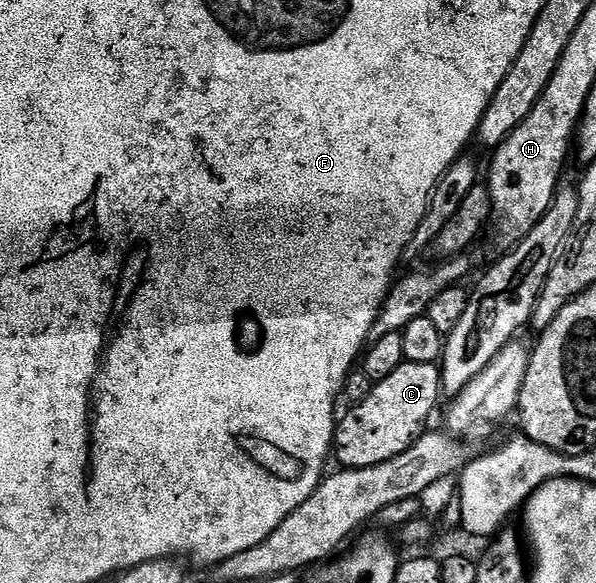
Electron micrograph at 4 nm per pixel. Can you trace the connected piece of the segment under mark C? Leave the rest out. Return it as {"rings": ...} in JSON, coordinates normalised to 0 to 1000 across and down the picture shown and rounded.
{"rings":[[[681,619],[649,650],[631,655],[616,684],[594,693],[579,717],[567,720],[559,744],[557,775],[565,784],[565,798],[582,804],[602,801],[629,801],[629,794],[649,794],[649,787],[663,787],[663,780],[676,780],[683,767],[695,763],[716,739],[713,729],[720,714],[733,702],[733,686],[742,684],[740,635],[733,626],[716,623],[690,623]]]}

